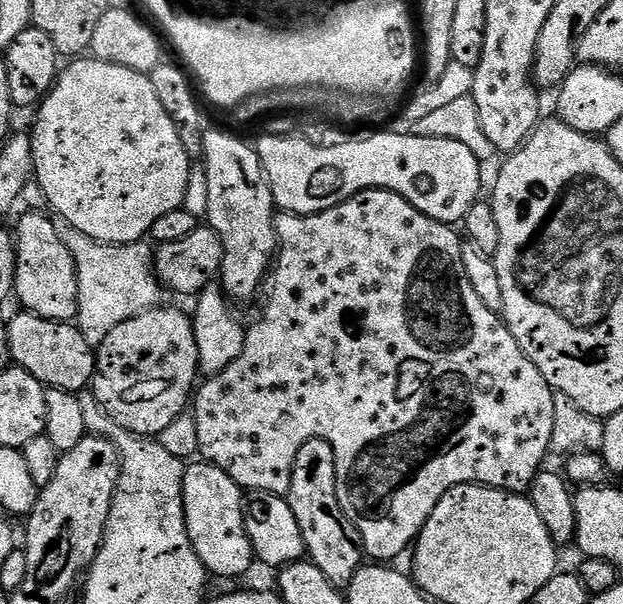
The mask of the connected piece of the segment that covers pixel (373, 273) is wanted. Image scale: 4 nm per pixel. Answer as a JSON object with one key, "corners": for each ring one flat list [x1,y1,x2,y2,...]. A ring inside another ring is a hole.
{"corners":[[361,191,358,195,353,195,348,201,336,205,332,209,311,215,279,214,274,221,274,232,278,235,278,249,276,262,272,267,272,278,268,283,270,296,266,299,266,308,263,309,258,324,247,330,244,353,240,353,240,357,236,357,236,361,232,361,232,365,228,365,228,369,224,369,224,373,209,376,205,380,206,384,203,382,192,396,192,414,196,421,196,433,200,436,198,449,201,458,205,462,211,463,213,467,218,467,224,473,228,473,228,477,232,477,232,481,236,481,239,487,247,492,267,491,273,495,285,496,290,490,292,465,296,453,300,453,302,446,313,439,328,441,328,445,332,445,332,453,336,457,336,489,338,490,340,509,344,509,348,521,360,536,363,552,369,558,371,555,374,558,371,560,374,561,394,561,390,559,400,558,405,551,407,554,411,550,412,544,417,540,418,534,421,533,422,526,428,521,428,517,432,517,432,509,436,509,440,497,444,497,444,493,448,493,448,489,458,487,461,483,481,483,483,487,495,487,501,491,510,491,513,495,526,495,530,490,532,481,538,476,538,472,543,470,545,463,542,462,545,461,546,454,550,455,552,451,550,442,555,424,555,406,553,404,555,390,548,385,544,373,540,373,540,369,536,369,536,365,532,365,530,358,520,349,516,337,512,337,512,333,506,328,501,314,493,311,488,305,484,305,484,301,480,301,480,297,476,297,476,289,472,289,472,281,468,281,466,276,464,255,462,259,462,243,458,240,458,235,454,231,457,230,453,226,437,223,432,217,420,213,420,209,413,207,404,197,400,197,391,191]]}

